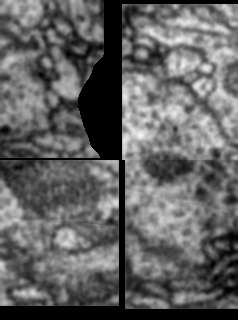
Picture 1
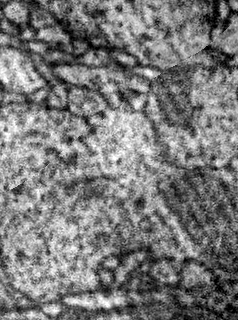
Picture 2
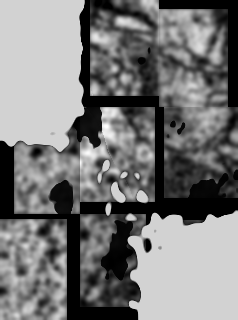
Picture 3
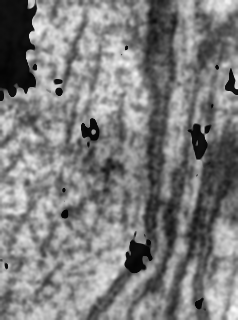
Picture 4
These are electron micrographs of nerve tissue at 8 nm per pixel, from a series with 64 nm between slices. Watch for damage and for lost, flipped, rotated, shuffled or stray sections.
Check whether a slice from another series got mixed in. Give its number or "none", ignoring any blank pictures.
4

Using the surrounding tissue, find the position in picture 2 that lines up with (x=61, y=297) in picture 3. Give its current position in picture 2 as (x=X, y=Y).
(x=81, y=262)

